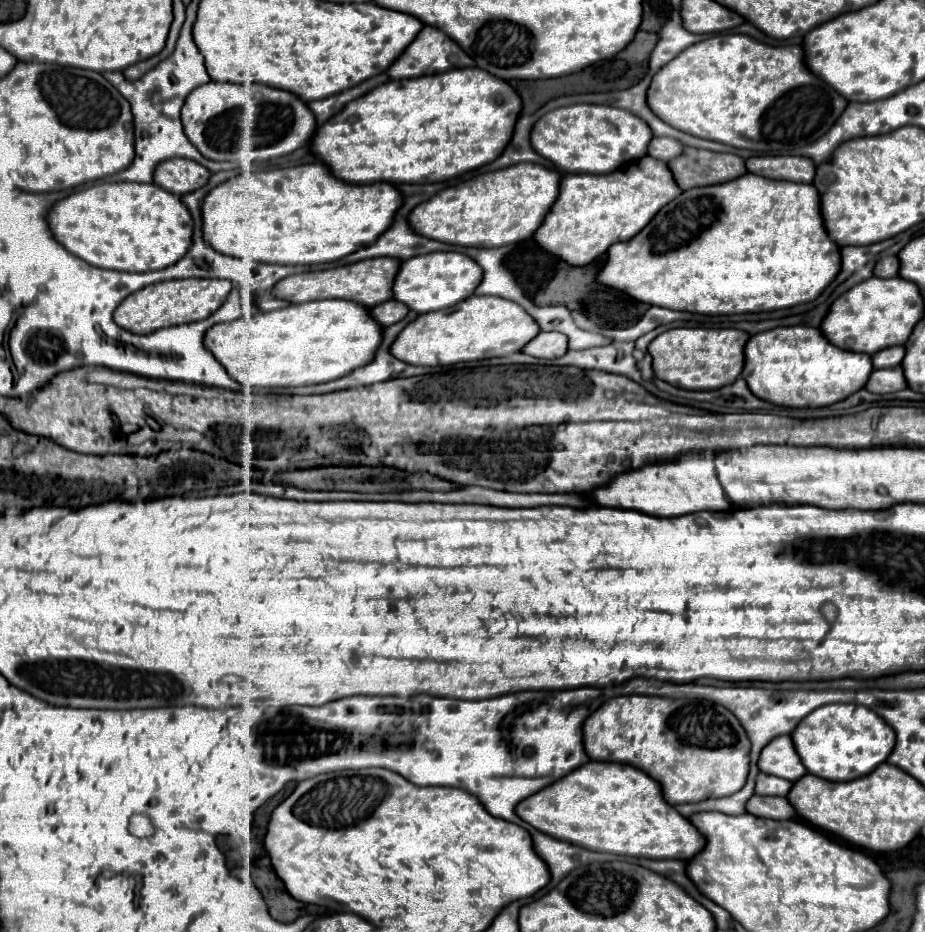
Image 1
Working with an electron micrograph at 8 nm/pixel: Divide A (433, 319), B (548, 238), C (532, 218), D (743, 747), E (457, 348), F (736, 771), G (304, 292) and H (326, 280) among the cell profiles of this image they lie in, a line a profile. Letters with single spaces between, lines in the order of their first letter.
A E
B
C
D F
G H

